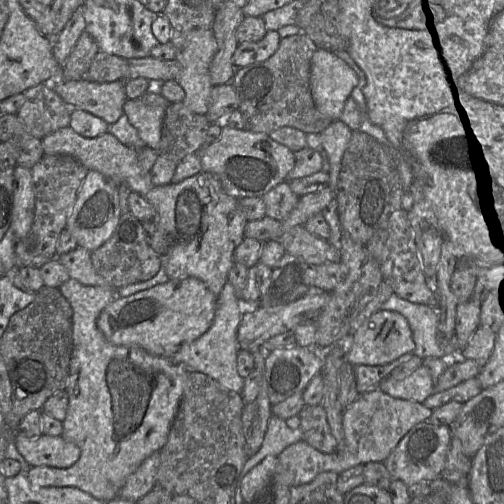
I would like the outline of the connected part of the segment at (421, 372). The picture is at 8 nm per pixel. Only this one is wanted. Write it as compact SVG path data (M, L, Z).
M420 366L402 380L384 378L378 389L394 398L423 403L434 392L434 384L430 371Z

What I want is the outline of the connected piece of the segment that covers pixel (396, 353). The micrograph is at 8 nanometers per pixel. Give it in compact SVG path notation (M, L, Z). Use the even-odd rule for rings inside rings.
M379 309L353 332L346 344L345 359L353 366L380 366L389 364L405 354L413 354L414 349L415 343L406 318L398 312Z

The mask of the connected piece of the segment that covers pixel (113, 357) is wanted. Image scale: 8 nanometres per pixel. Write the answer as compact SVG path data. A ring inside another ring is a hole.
M70 278L59 290L73 310L73 349L65 387L69 403L61 436L79 446L80 457L68 468L32 467L27 478L31 484L42 487L76 487L108 502L118 497L127 478L139 465L166 444L190 372L184 364L175 364L170 358L153 355L139 347L115 345L104 337L96 322L100 312L117 297L115 289L88 286Z

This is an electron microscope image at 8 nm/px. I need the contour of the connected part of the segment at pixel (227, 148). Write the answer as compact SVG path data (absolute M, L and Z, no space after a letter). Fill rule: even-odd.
M221 122L220 137L205 145L199 152L202 171L219 179L225 192L232 197L262 197L278 184L286 181L295 158L286 146L273 141L265 133L234 129Z

